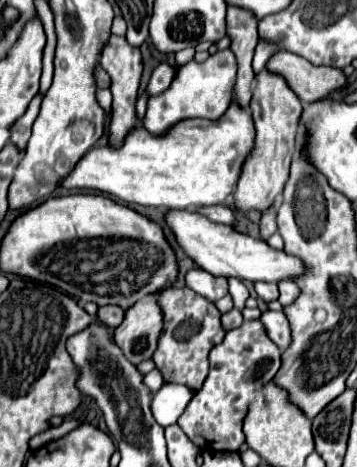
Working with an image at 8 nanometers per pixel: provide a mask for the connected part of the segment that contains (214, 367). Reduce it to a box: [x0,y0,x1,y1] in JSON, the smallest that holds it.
[178,319,280,451]

